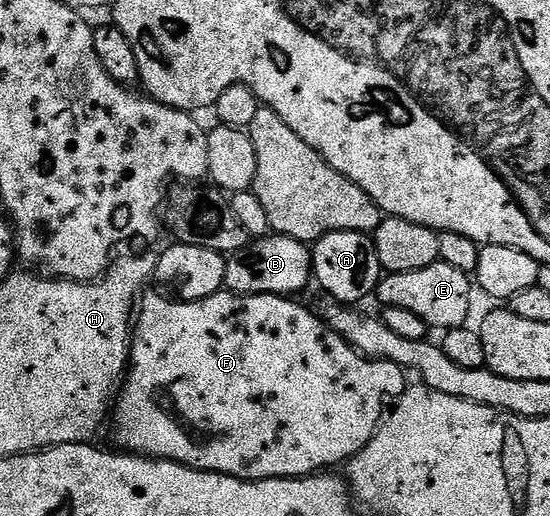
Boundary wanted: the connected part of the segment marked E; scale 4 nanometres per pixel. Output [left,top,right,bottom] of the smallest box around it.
[375,260,474,331]

